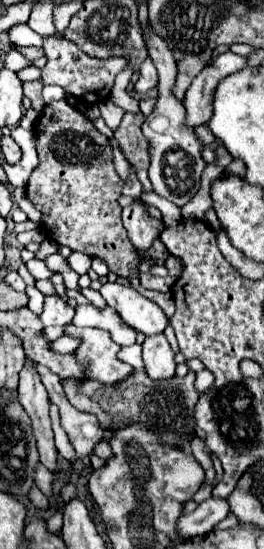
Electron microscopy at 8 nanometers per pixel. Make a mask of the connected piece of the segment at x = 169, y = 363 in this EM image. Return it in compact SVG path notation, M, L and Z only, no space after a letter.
M164 334L146 338L146 342L142 344L142 360L146 366L146 374L152 380L166 380L176 372L174 352Z

